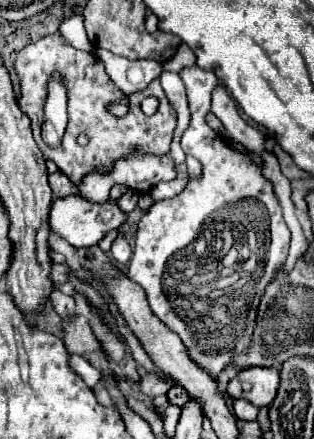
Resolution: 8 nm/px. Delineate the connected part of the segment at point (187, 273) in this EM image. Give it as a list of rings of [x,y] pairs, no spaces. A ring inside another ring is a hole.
[[[198,66],[184,68],[180,78],[184,80],[192,114],[190,126],[184,130],[180,144],[186,154],[194,156],[202,164],[202,178],[192,178],[178,196],[154,202],[146,210],[138,222],[128,276],[146,290],[152,312],[180,336],[188,356],[200,364],[212,380],[218,380],[220,372],[232,366],[234,356],[242,356],[252,344],[258,304],[266,286],[284,266],[290,246],[290,230],[282,218],[270,180],[262,176],[260,168],[248,154],[230,148],[230,144],[204,120],[210,112],[210,94],[212,88],[218,86],[218,78]]]

